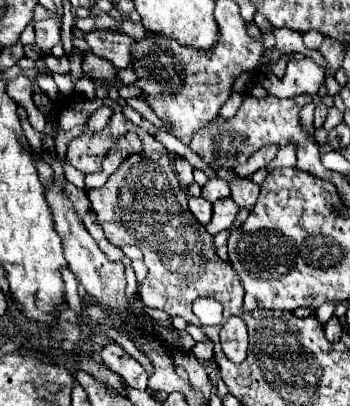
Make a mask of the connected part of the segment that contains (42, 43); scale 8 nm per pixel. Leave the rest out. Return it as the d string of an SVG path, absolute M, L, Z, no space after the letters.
M55 17L41 19L35 23L37 47L43 51L51 51L57 43L61 43L61 21Z

